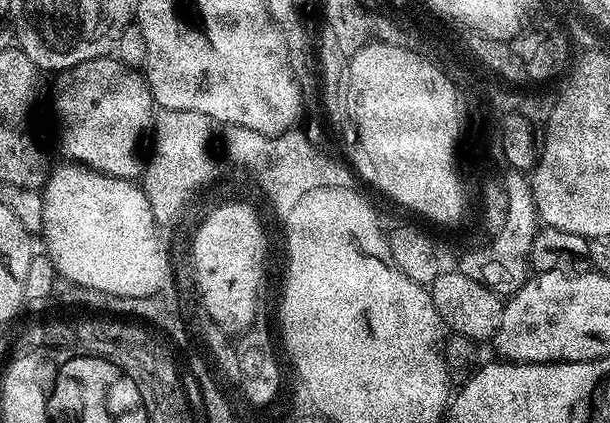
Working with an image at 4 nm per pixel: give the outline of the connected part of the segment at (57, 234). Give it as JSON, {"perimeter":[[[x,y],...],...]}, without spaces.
{"perimeter":[[[81,165],[66,166],[70,167],[58,167],[55,171],[53,168],[49,172],[41,192],[45,250],[59,276],[76,286],[122,298],[149,297],[165,290],[172,279],[172,259],[166,256],[162,248],[159,228],[141,186],[129,179],[113,179],[110,175],[101,175]]]}

